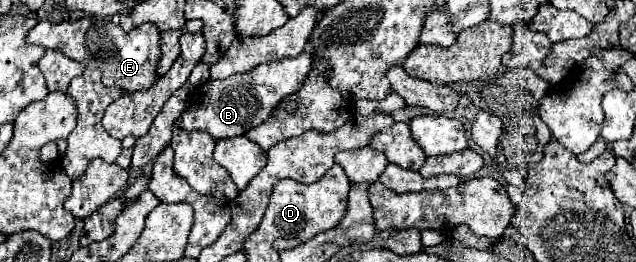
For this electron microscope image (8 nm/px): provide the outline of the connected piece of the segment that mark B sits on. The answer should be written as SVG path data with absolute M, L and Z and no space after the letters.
M302 52L296 58L284 58L284 62L262 64L250 72L228 76L226 80L210 78L208 82L192 90L192 104L180 116L178 126L186 130L206 130L216 140L242 136L248 130L252 130L252 126L266 122L272 110L278 106L278 102L288 94L296 92L304 84L310 68L312 68L312 54Z

